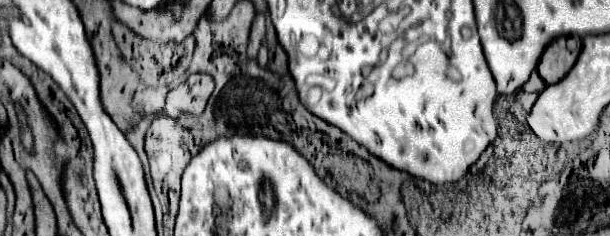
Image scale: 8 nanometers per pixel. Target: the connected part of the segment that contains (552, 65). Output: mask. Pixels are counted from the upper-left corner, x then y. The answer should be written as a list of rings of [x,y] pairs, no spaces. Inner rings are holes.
[[[560,36],[556,40],[552,40],[542,58],[540,58],[540,64],[538,64],[538,74],[540,78],[546,82],[546,84],[554,84],[558,80],[562,80],[568,70],[574,66],[578,54],[580,54],[580,48],[582,48],[582,40],[578,36]],[[570,46],[572,46],[572,52],[570,52]]]

